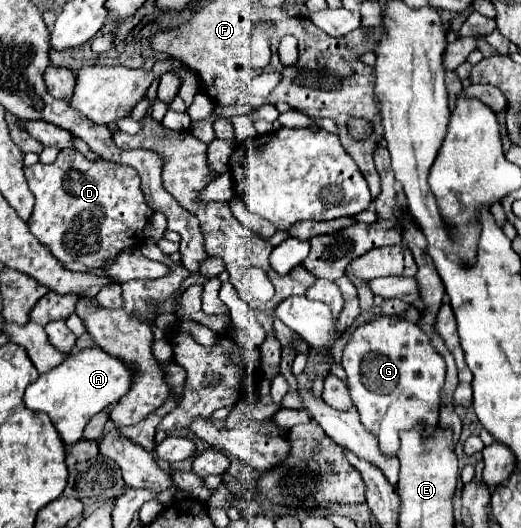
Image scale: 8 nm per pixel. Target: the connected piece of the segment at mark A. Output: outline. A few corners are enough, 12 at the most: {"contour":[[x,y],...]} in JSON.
{"contour":[[100,347],[74,351],[28,385],[66,445],[132,383]]}

